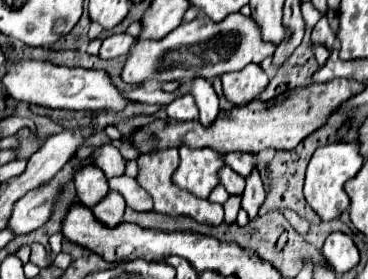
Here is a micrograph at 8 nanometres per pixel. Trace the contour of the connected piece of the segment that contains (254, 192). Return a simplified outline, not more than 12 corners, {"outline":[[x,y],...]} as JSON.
{"outline":[[259,171],[247,177],[241,209],[249,221],[257,217],[265,201]]}

